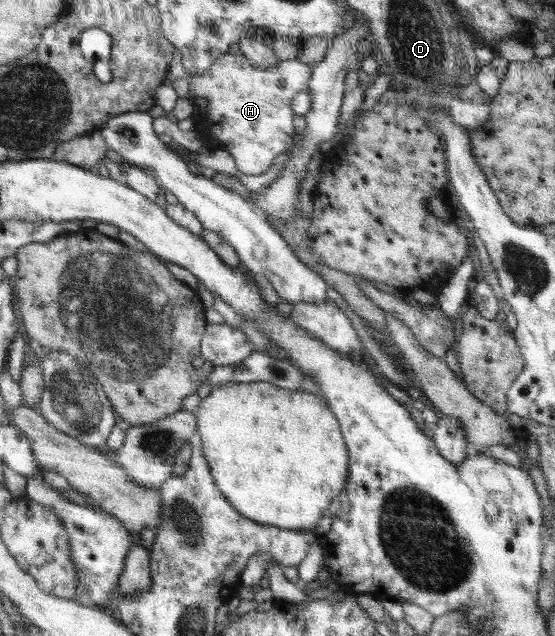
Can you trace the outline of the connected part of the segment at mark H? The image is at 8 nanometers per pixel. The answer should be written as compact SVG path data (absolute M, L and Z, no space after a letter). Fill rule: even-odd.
M231 50L228 53L224 53L224 55L220 55L220 58L216 59L206 71L202 75L196 75L196 77L190 78L187 77L188 80L188 99L193 103L193 99L197 97L204 97L204 99L208 100L208 105L206 105L206 121L202 121L196 125L196 131L202 136L202 141L204 141L204 146L208 146L210 148L219 148L225 149L232 155L234 158L236 167L245 175L260 175L265 171L268 171L268 168L274 163L274 159L280 155L280 153L285 153L289 150L296 140L297 134L294 132L294 112L292 111L292 98L298 94L298 92L304 90L307 87L307 81L310 79L312 75L312 67L310 65L306 65L306 63L302 63L300 59L286 59L281 60L276 63L276 65L272 65L272 67L256 67L251 65L251 61L242 53L237 50Z

